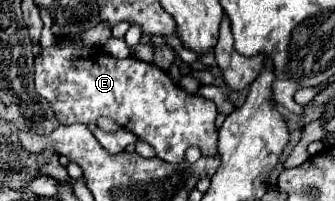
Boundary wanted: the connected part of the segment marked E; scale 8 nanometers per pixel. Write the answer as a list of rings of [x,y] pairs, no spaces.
[[[66,23],[64,35],[58,37],[58,41],[44,49],[40,57],[36,57],[36,91],[50,103],[54,109],[54,115],[58,123],[70,125],[70,123],[96,123],[98,117],[110,117],[114,119],[120,127],[126,127],[132,131],[138,139],[148,141],[156,153],[158,159],[166,163],[182,163],[186,149],[188,147],[200,147],[202,155],[212,157],[216,155],[216,143],[218,143],[218,131],[214,127],[216,119],[216,105],[208,99],[202,99],[198,95],[188,95],[182,87],[178,87],[160,67],[154,63],[144,63],[136,57],[128,59],[116,59],[100,51],[100,47],[76,47],[72,43],[72,35],[80,31],[76,23]]]

